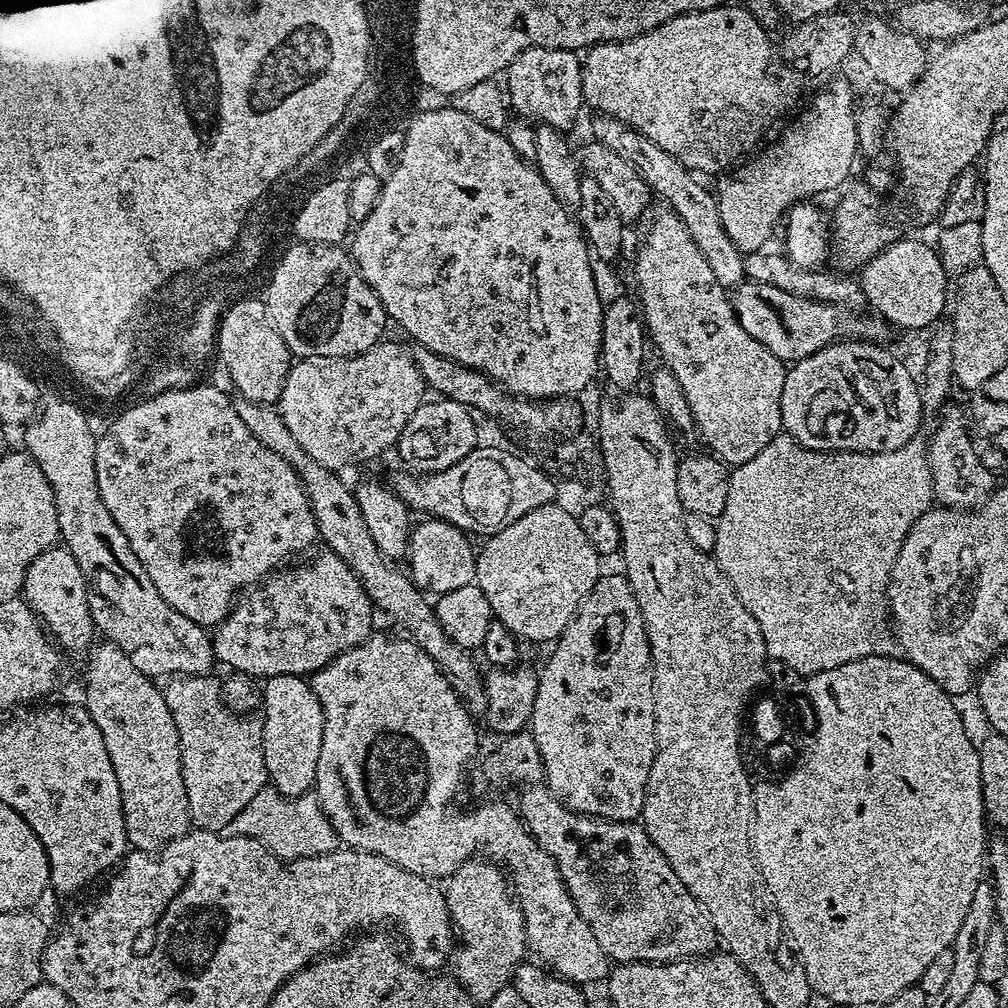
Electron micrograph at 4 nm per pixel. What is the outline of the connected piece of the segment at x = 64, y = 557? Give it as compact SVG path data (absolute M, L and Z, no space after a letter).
M63 546L51 548L38 554L38 558L34 558L34 562L30 562L24 579L22 599L28 609L35 616L40 617L48 635L65 653L83 652L84 654L93 647L94 625L90 614L90 602L86 598L86 582L82 578L82 570L78 570L78 562L74 562L74 554L70 554L67 548Z

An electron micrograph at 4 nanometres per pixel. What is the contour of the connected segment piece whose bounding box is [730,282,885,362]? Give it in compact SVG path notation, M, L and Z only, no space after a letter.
M745 282L731 293L730 299L742 330L746 330L750 338L762 342L770 354L785 362L806 358L837 340L859 338L869 342L879 341L885 328L879 319L871 315L860 316L864 314L857 314L839 303L796 296L772 283Z

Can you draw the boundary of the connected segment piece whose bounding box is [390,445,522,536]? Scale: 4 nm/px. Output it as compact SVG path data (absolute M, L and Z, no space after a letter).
M477 446L466 458L444 471L415 474L400 470L390 486L408 508L415 513L453 525L465 534L492 535L510 500L510 480L502 468L512 468L512 474L522 474L522 468L508 458L509 449L496 446Z

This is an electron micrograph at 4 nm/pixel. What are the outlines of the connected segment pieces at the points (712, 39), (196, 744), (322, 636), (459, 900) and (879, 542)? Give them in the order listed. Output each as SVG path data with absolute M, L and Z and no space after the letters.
M725 6L723 8L715 8L714 10L702 10L694 14L682 14L678 18L670 18L670 22L666 22L662 26L658 26L646 34L635 36L632 40L594 44L591 48L587 49L586 55L582 60L583 72L581 76L584 103L588 108L593 108L591 110L593 113L613 116L622 122L626 122L634 130L638 130L643 136L650 138L650 142L662 146L662 150L666 150L666 154L678 158L678 162L682 162L682 166L691 170L693 173L727 173L729 169L745 155L743 152L746 151L747 148L755 146L756 139L758 139L779 116L784 116L791 110L792 103L796 100L796 88L792 85L791 78L783 76L782 73L775 72L775 70L772 69L772 40L768 36L771 36L769 29L763 28L763 26L748 13L747 8L743 6L737 6L737 8Z
M205 674L203 676L181 676L179 678L172 678L167 681L168 685L163 685L162 691L164 693L164 701L168 707L168 714L170 717L171 727L174 729L175 743L180 745L180 761L182 762L182 782L186 786L186 798L188 799L188 815L191 823L197 829L206 832L220 832L222 826L226 826L228 822L233 822L234 818L247 805L250 800L254 798L259 791L262 791L269 783L268 771L266 770L266 758L264 757L264 725L259 719L255 720L255 715L252 714L237 714L232 711L224 702L222 695L222 684L218 679L215 680L215 675Z
M327 550L321 552L321 556L313 555L311 557L313 560L309 564L300 564L297 568L288 566L283 570L277 570L271 573L267 579L255 585L251 590L245 591L235 601L232 611L228 613L228 617L222 623L217 624L211 633L212 654L219 663L221 660L226 667L232 668L228 670L231 670L233 673L243 674L253 678L267 678L269 676L277 676L278 674L294 674L295 676L308 678L311 677L312 673L317 672L318 669L325 668L338 654L342 654L346 650L358 646L367 636L373 635L372 612L374 613L374 605L372 599L366 594L362 582L354 574L354 570L350 570L350 566L346 566L346 562L342 562L342 558L338 558L333 552Z
M469 858L467 862L460 865L457 872L447 877L444 897L452 915L455 931L459 933L458 947L450 961L450 968L456 971L455 979L473 1001L492 1000L507 984L509 987L516 965L525 959L528 947L526 922L520 903L516 901L510 887L510 881L495 863L484 858Z
M781 434L766 442L766 446L762 446L762 450L750 458L750 462L742 462L731 469L726 510L722 510L716 520L718 542L714 559L726 574L730 586L734 586L734 594L738 594L742 606L750 610L750 618L758 622L758 630L762 630L769 657L786 666L794 666L794 670L807 678L822 670L834 670L834 666L846 666L846 662L854 662L858 658L894 656L900 652L900 644L890 623L888 581L892 578L892 567L910 526L914 526L914 522L918 522L918 518L922 518L922 514L933 504L928 445L923 439L911 440L906 442L906 446L898 446L898 450L889 452L819 452L802 446L793 436Z

